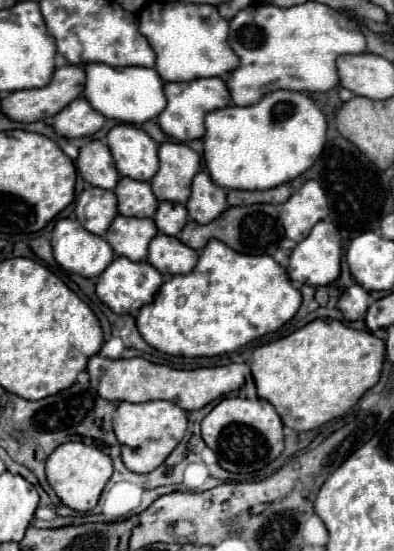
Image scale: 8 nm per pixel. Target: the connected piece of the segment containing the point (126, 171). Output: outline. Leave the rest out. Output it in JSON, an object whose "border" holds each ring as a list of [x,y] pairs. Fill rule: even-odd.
{"border":[[[117,124],[107,134],[107,146],[121,176],[151,180],[159,168],[157,144],[133,124]]]}

